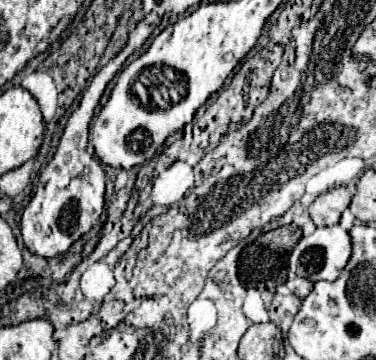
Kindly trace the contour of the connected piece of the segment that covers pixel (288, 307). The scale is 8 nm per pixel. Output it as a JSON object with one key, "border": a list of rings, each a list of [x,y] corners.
{"border":[[[276,295],[274,297],[274,301],[270,305],[270,321],[280,327],[284,337],[300,307],[302,307],[302,299],[298,299],[296,295]]]}

